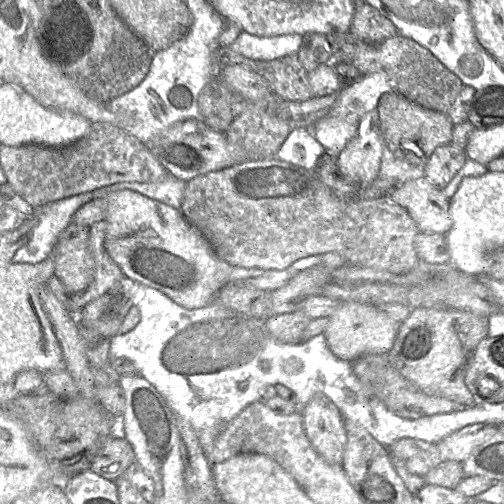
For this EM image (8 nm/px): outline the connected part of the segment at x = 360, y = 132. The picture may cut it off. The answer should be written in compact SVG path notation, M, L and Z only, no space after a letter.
M374 109L359 120L354 137L337 155L341 175L358 186L371 184L378 176L386 147L378 130L378 114Z

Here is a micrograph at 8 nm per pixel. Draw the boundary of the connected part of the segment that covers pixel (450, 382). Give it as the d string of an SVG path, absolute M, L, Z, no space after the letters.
M412 309L399 325L395 342L387 353L389 362L423 393L471 406L476 401L465 384L466 364L469 354L489 336L488 317L467 310Z

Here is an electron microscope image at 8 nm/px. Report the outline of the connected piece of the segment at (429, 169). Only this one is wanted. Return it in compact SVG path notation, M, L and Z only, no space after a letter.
M452 142L438 146L424 168L425 177L437 188L444 189L467 159L465 150Z

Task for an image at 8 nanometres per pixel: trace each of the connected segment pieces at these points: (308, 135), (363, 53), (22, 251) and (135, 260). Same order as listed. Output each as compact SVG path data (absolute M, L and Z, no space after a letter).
M309 127L293 129L274 157L308 170L314 170L326 149L315 138Z
M400 34L378 43L364 44L351 62L363 75L386 72L396 92L422 107L445 114L464 86L427 48Z
M109 186L101 187L101 188L97 189L97 190L95 190L95 191L92 191L92 192L81 193L81 194L78 194L78 195L70 196L70 197L63 198L63 199L60 199L60 200L57 200L57 201L53 201L53 202L47 203L47 204L45 204L45 205L43 205L43 206L34 207L33 217L35 218L35 225L34 225L34 227L33 227L32 230L31 230L31 233L30 233L30 237L29 237L28 242L27 242L24 246L22 246L21 248L19 248L19 249L16 251L16 253L14 254L14 256L13 256L13 258L12 258L12 263L38 264L38 263L41 263L43 260L45 260L45 259L46 259L48 256L50 256L51 253L53 252L54 247L55 247L55 245L56 245L56 243L57 243L57 240L58 240L58 237L60 236L60 234L61 234L64 230L66 230L66 228L68 227L68 225L73 221L73 217L74 217L75 213L76 213L85 203L87 203L88 201L90 201L90 200L92 200L92 199L96 199L96 191L101 190L101 189L105 189L105 188L107 188L107 187L109 187Z
M132 190L115 191L100 198L107 202L105 248L125 277L155 288L179 305L190 309L210 304L230 284L231 267L235 266L217 256L208 240L184 217L180 209Z

